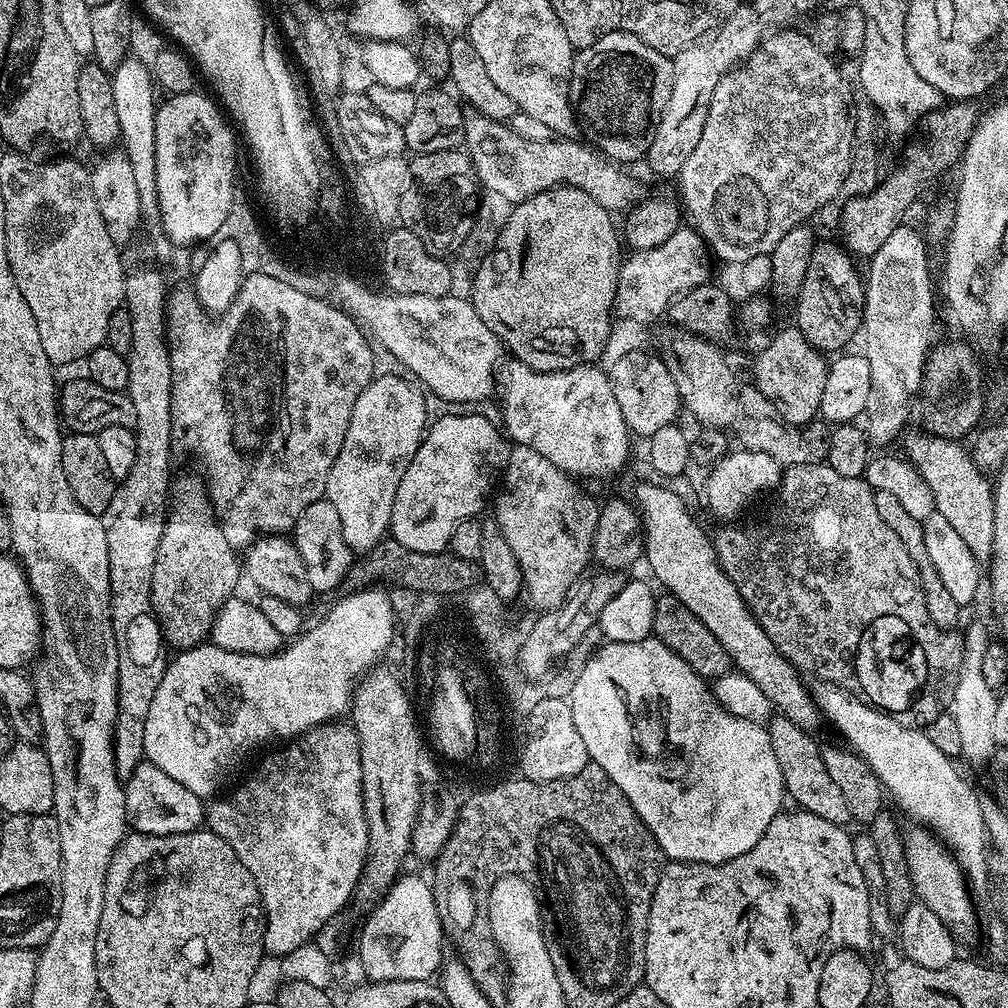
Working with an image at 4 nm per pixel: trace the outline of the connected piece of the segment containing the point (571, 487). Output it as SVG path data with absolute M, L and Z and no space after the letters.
M516 444L511 449L508 456L508 464L503 468L502 471L502 482L504 485L499 485L498 491L500 493L496 496L496 524L495 527L498 529L501 536L504 537L504 541L510 546L510 550L516 556L516 560L520 563L520 579L522 581L522 592L530 603L536 607L536 610L547 610L550 608L558 608L565 600L569 599L570 593L568 592L572 588L572 583L579 578L584 572L584 567L590 564L592 560L592 539L594 538L596 523L599 520L600 508L598 504L595 504L582 489L579 488L577 481L573 479L567 472L563 472L561 468L555 468L553 464L546 458L542 458L542 454L538 454L538 450L530 450L530 446L522 446Z

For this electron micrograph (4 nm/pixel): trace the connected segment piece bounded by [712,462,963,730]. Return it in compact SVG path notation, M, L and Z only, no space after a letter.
M828 462L793 464L783 469L774 495L776 495L776 501L769 506L768 517L761 524L728 524L725 528L714 532L712 548L716 551L720 568L732 579L734 586L740 591L745 606L751 610L754 619L760 623L770 642L774 642L774 646L782 655L795 662L801 669L809 668L821 681L837 684L864 704L877 708L887 716L893 716L902 726L923 730L928 723L946 712L958 678L963 650L959 635L932 623L924 605L924 591L920 588L919 579L913 573L911 576L910 573L904 572L903 566L900 565L911 562L914 556L913 549L907 548L902 538L898 538L898 534L894 534L894 530L890 530L890 526L882 522L874 491L864 480L863 475L847 477L832 468L831 463Z

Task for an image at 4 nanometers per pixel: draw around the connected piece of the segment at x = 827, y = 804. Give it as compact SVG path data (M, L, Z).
M795 726L787 729L788 736L783 736L780 732L771 733L772 749L774 758L780 767L780 773L784 779L785 793L790 797L797 809L818 814L826 818L830 823L839 825L840 819L846 816L846 805L842 794L841 785L836 784L833 773L824 765L821 745L816 745L814 741L807 740L805 729Z

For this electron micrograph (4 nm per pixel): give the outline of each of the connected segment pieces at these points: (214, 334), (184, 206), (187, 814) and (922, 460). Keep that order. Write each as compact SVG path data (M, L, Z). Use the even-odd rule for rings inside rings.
M252 271L245 275L242 286L238 290L238 294L234 298L234 302L230 302L230 306L226 311L219 313L215 318L210 318L209 313L204 311L204 307L198 302L195 291L191 287L176 288L167 293L166 296L166 344L170 351L168 355L168 365L172 368L172 405L170 406L170 414L172 415L172 434L177 445L180 444L188 452L193 452L200 459L200 464L204 467L206 477L206 489L208 497L212 500L212 510L217 520L220 522L222 534L228 539L228 543L236 550L247 549L248 545L253 544L261 536L278 536L288 534L295 529L298 518L302 514L302 510L306 510L306 506L310 506L314 502L325 499L328 491L328 475L334 466L334 462L338 458L338 450L342 450L342 442L346 438L346 430L350 426L350 414L354 410L354 402L358 402L358 394L362 394L362 390L366 390L366 386L374 379L374 373L377 371L376 360L372 357L373 345L370 343L369 337L366 335L365 329L357 324L343 308L335 303L329 302L327 299L319 300L310 294L304 294L302 290L296 290L294 284L288 284L284 278L279 276L270 276L266 272Z
M200 90L183 92L177 96L169 95L168 101L164 105L161 103L156 109L154 146L157 160L158 206L161 207L164 233L177 246L196 244L199 240L211 241L226 222L226 216L230 214L234 203L232 195L236 192L237 133L226 119L225 113L218 107L217 101L209 96L203 96Z
M142 762L130 773L123 785L124 815L132 832L141 832L147 836L173 836L197 831L206 816L206 804L195 796L182 782L174 782L166 770Z
M924 438L928 440L912 440L908 444L907 459L914 471L924 480L925 486L932 492L935 512L942 514L950 526L958 530L962 542L970 550L976 562L987 562L992 558L992 542L994 540L994 498L990 494L990 484L983 480L981 469L977 468L967 447L954 440L941 440L939 438ZM984 516L984 524L976 524Z

